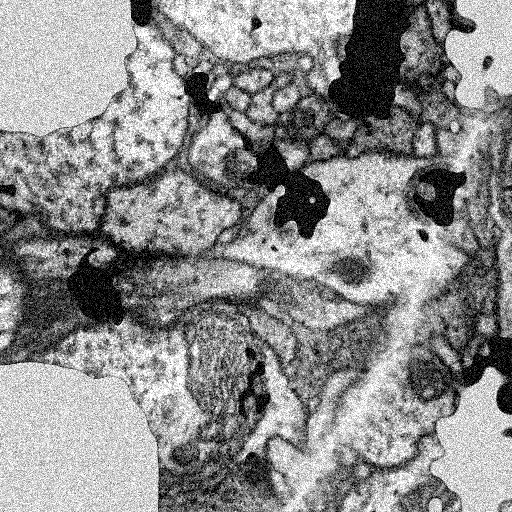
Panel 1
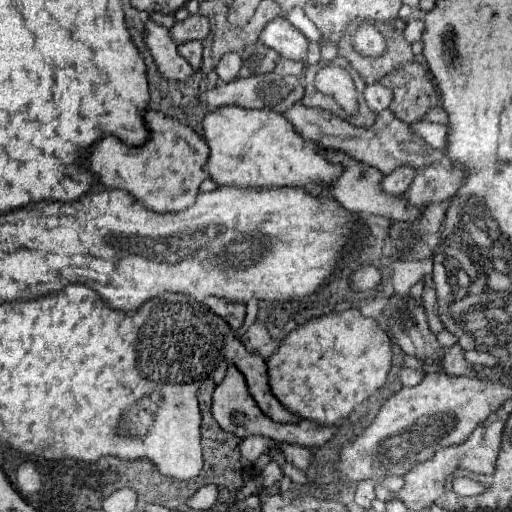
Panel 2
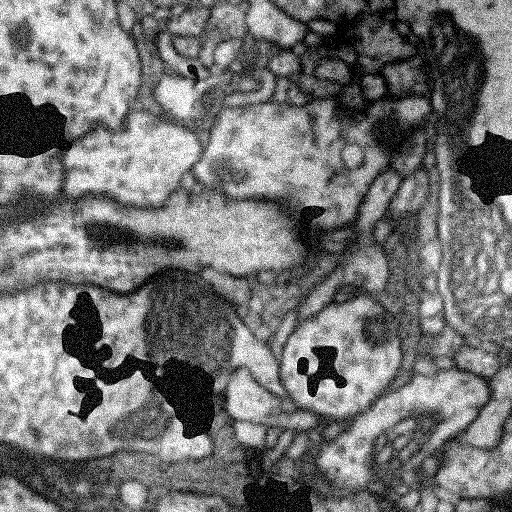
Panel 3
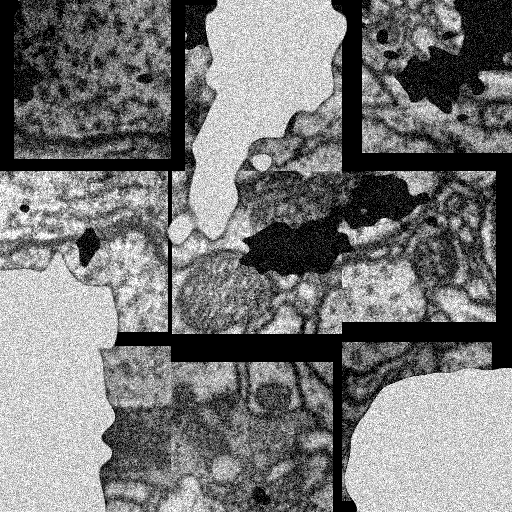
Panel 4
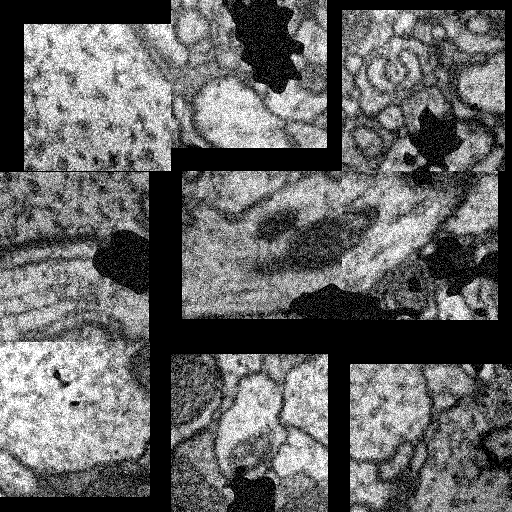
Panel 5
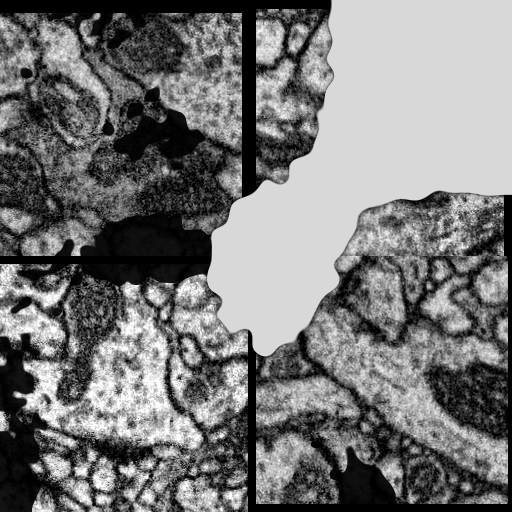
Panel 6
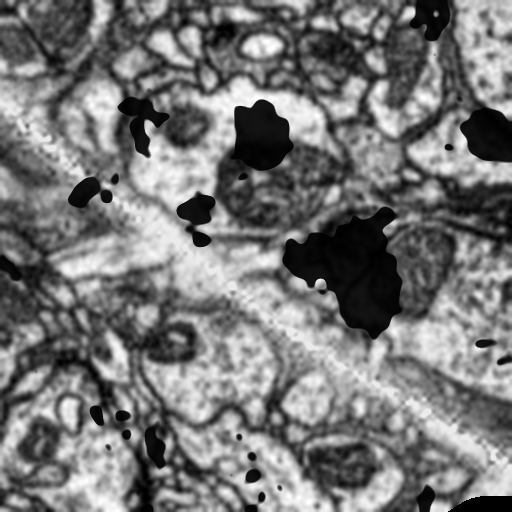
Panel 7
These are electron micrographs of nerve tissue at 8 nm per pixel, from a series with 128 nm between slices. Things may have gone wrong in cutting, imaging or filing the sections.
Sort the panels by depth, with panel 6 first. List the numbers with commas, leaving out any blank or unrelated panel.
6, 5, 4, 2, 3, 1, 7

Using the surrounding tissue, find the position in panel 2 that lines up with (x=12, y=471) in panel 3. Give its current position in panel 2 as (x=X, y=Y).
(x=5, y=474)

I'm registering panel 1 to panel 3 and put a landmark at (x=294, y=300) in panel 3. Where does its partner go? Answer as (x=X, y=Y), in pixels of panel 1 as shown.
(x=334, y=357)

